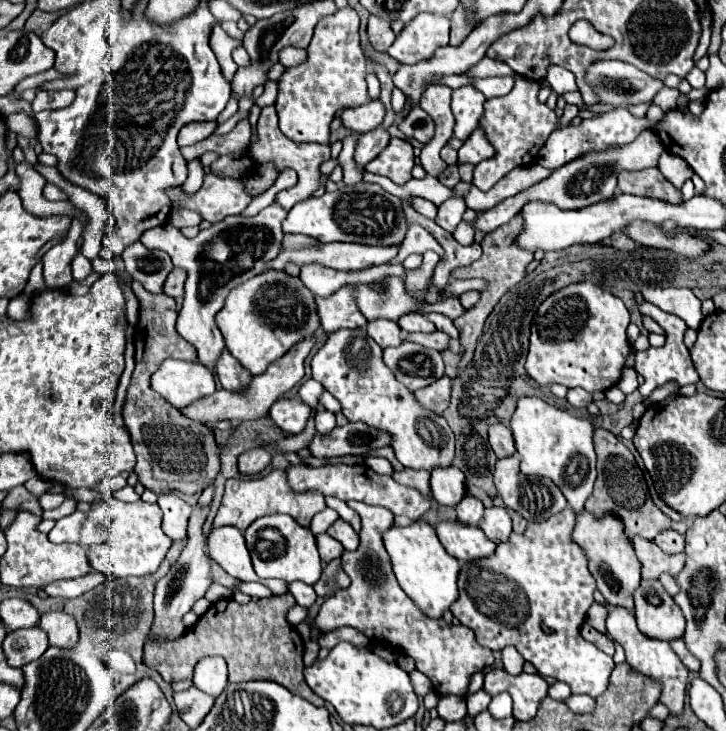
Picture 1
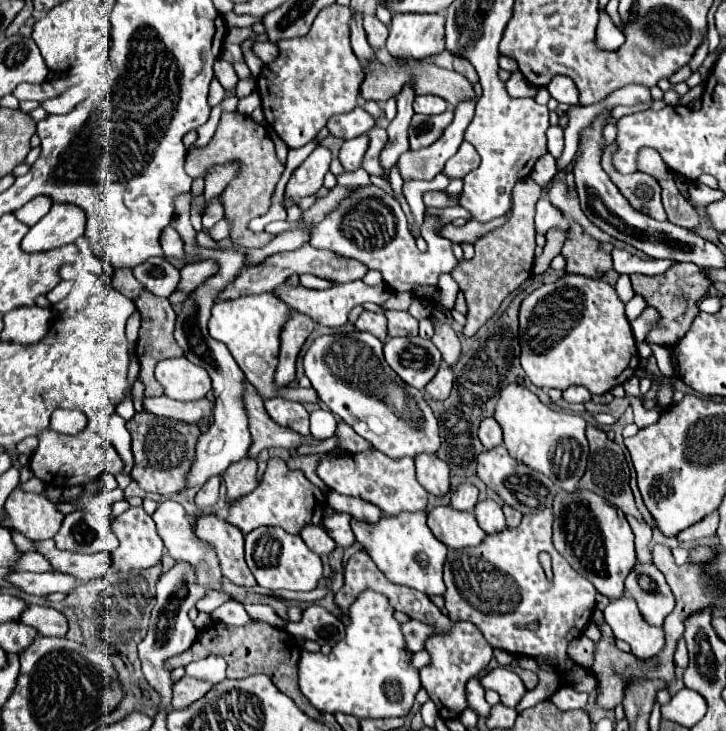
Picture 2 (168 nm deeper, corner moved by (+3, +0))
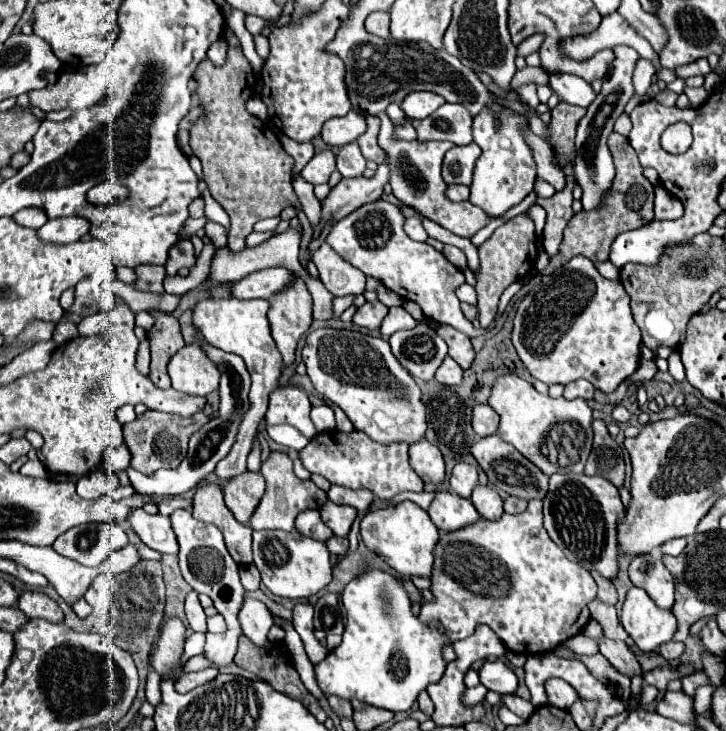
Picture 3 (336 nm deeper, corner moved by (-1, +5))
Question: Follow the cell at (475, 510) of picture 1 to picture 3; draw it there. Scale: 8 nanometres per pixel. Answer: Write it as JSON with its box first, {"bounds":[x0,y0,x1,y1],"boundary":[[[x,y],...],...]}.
{"bounds":[451,463,479,499],"boundary":[[[457,463],[455,467],[453,467],[453,473],[451,473],[451,489],[459,495],[459,497],[465,497],[465,499],[469,499],[471,497],[471,493],[473,493],[473,489],[477,487],[477,481],[479,479],[479,475],[477,475],[477,469],[475,467],[471,467],[471,465],[467,465],[467,463]]]}

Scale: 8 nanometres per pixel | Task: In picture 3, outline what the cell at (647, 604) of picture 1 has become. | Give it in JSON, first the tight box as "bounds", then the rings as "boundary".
{"bounds":[629,555,675,609],"boundary":[[[637,555],[629,565],[629,579],[635,587],[647,591],[659,609],[671,609],[675,603],[673,577],[653,555]]]}

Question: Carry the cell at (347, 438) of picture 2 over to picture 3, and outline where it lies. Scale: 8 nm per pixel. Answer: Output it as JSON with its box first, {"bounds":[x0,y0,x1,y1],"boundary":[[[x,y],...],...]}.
{"bounds":[331,405,355,433],"boundary":[[[331,405],[331,409],[335,411],[335,419],[337,419],[337,429],[339,431],[343,431],[343,433],[353,433],[355,429],[353,429],[353,425],[351,425],[351,421],[347,419],[347,415],[339,409],[339,407],[335,407],[335,405]]]}

